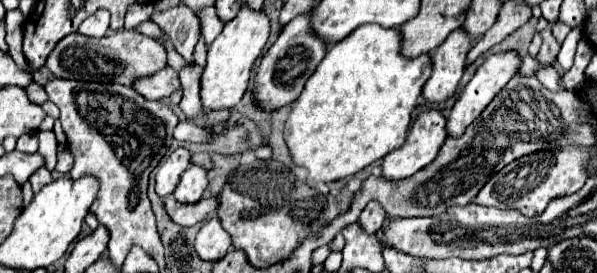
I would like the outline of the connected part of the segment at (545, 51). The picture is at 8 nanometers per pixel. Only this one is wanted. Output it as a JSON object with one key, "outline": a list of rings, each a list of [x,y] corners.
{"outline":[[[552,25],[542,31],[542,37],[544,37],[544,43],[542,43],[542,47],[540,47],[538,55],[536,55],[536,61],[538,61],[540,65],[544,65],[544,67],[556,65],[556,55],[558,55],[558,51],[560,51],[560,43],[558,43],[558,41],[554,39],[554,35],[552,35]]]}

